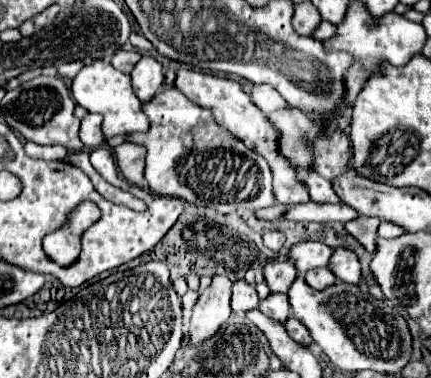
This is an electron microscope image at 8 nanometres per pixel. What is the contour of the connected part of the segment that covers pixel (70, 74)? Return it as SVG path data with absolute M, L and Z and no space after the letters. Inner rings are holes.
M72 61L70 63L62 63L58 65L57 70L63 78L72 80L83 66L84 63L81 63L81 61Z

